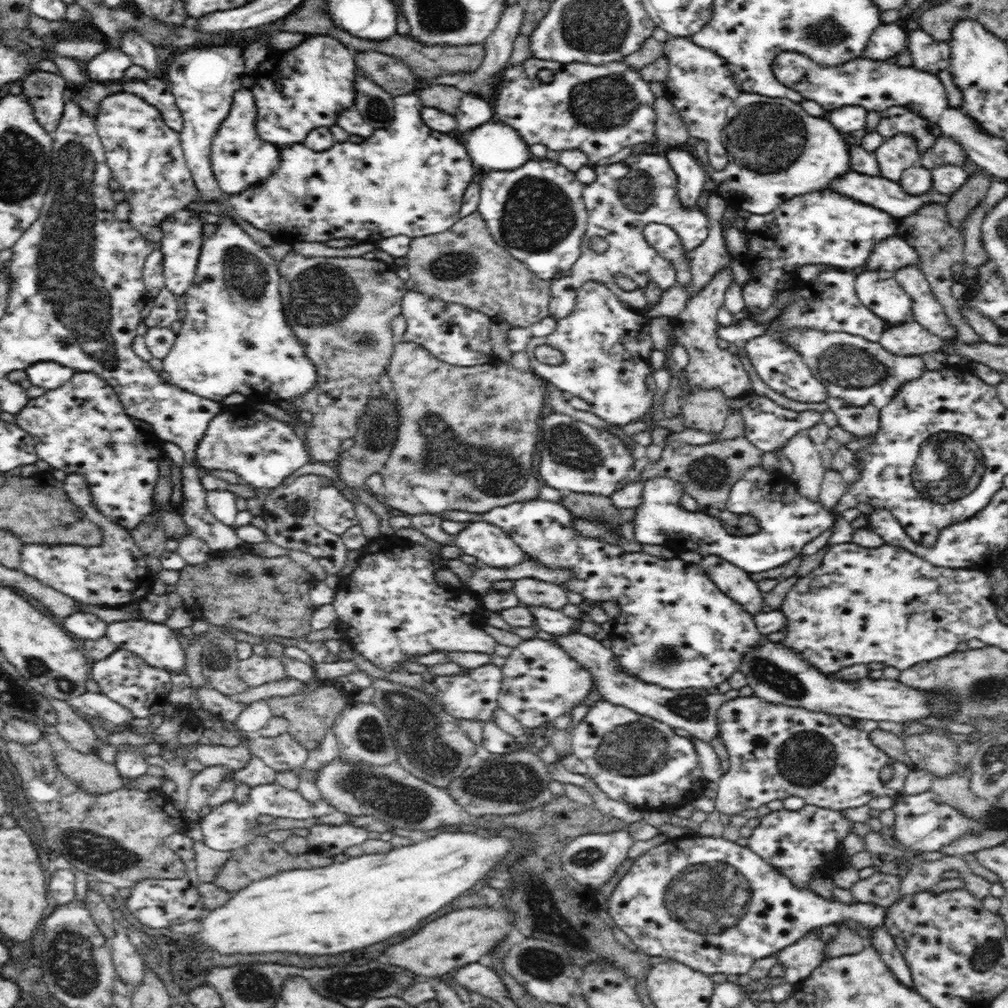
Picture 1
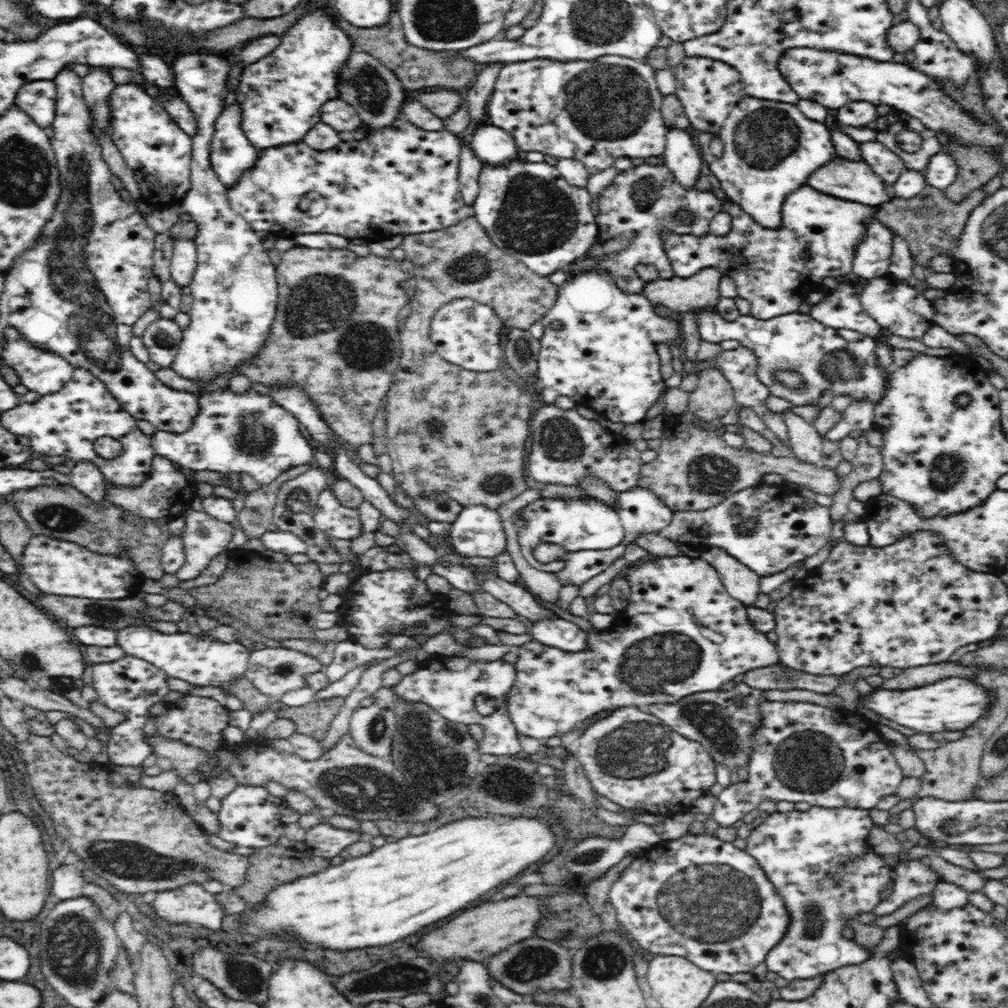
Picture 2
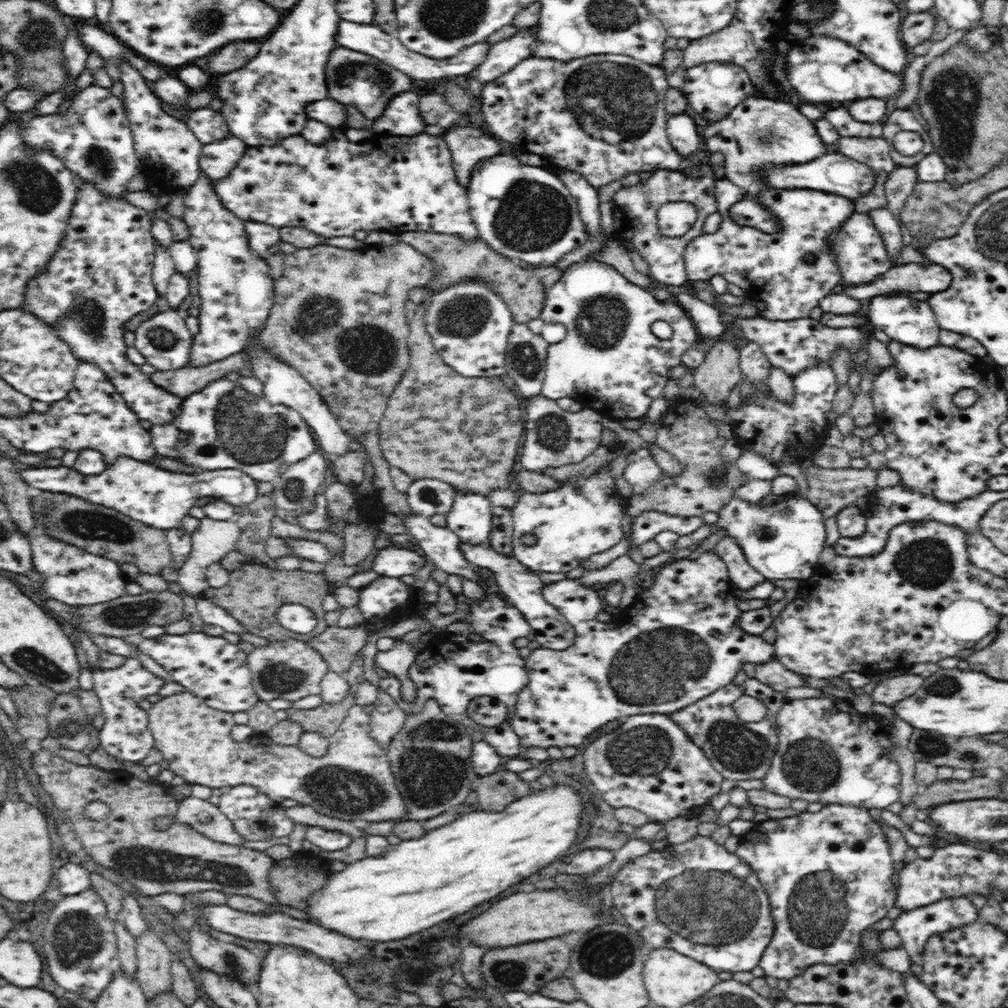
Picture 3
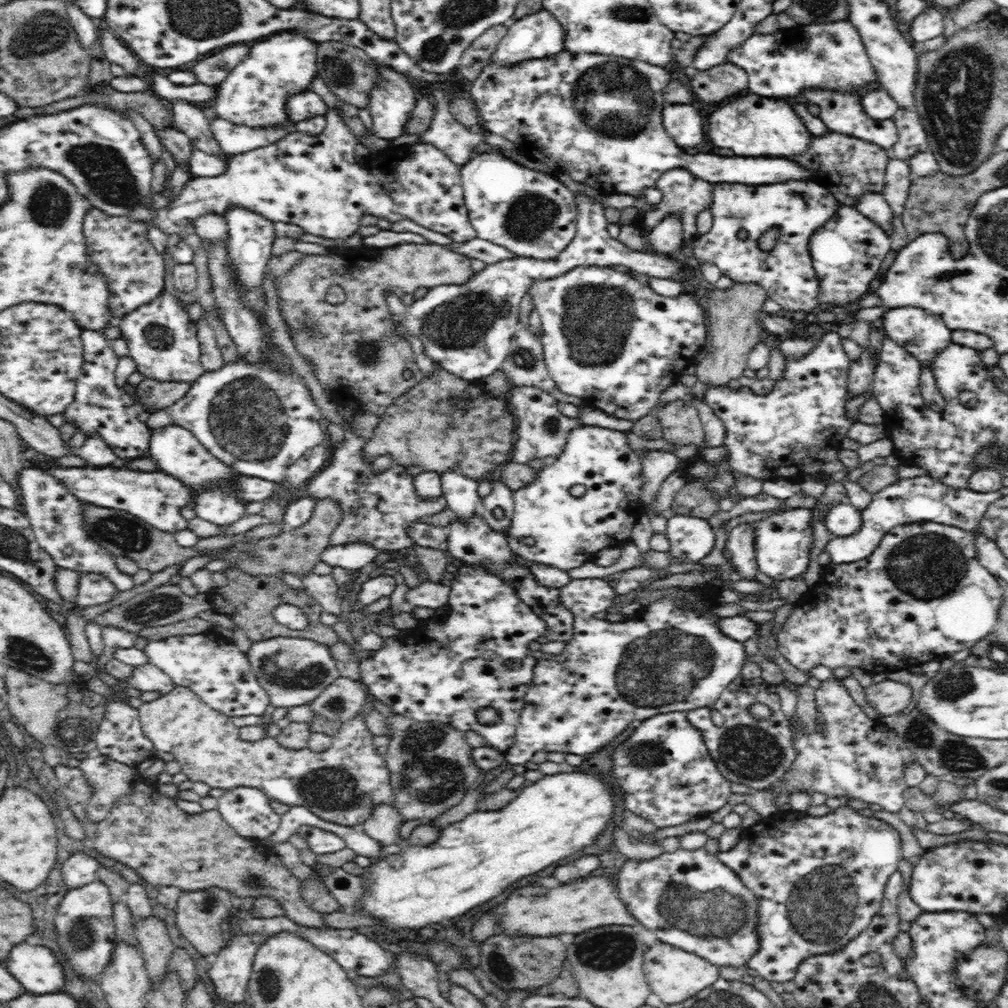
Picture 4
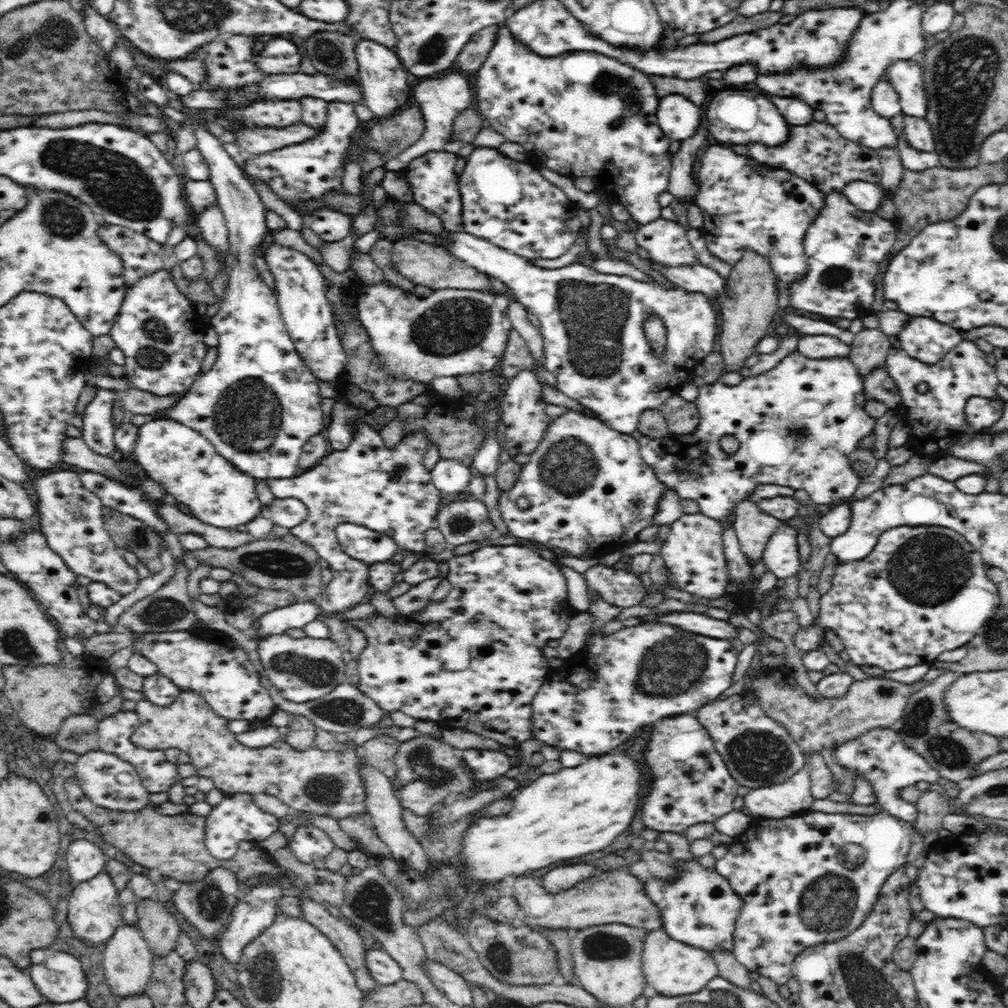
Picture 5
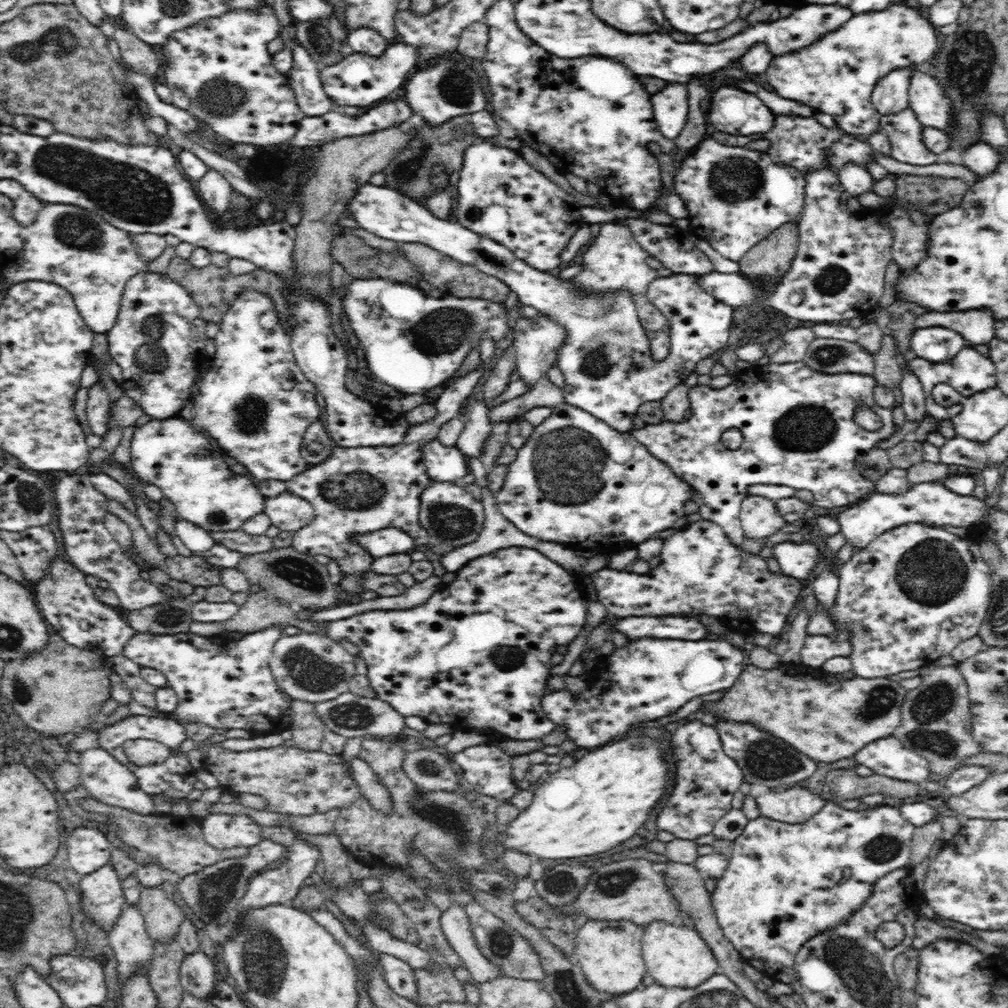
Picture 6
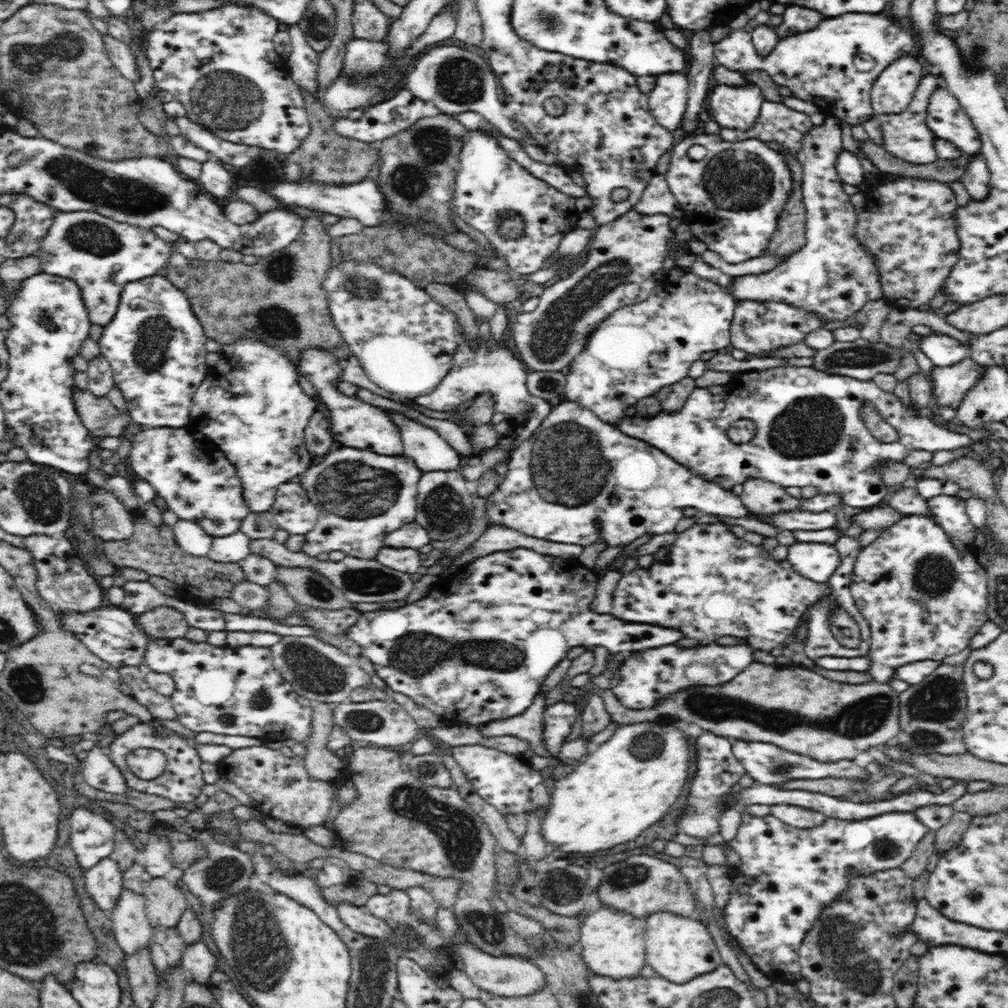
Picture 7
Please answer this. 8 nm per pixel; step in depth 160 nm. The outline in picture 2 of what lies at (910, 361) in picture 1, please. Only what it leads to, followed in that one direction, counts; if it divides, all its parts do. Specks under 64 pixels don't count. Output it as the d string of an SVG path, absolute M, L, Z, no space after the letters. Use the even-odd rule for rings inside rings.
M694 309L697 314L698 333L700 338L706 340L707 343L714 342L718 344L724 340L738 340L740 347L744 346L754 351L757 358L757 377L768 387L768 391L776 397L789 400L794 406L816 405L822 394L826 394L826 390L830 390L833 396L851 396L852 402L858 400L869 400L876 405L884 398L884 390L888 384L888 376L893 368L884 368L878 365L875 349L876 343L870 336L860 334L854 330L846 328L830 328L822 325L820 322L812 319L809 314L801 314L799 312L790 312L789 314L776 316L770 320L759 320L755 317L746 315L740 316L735 322L726 322L722 316L716 311L706 311L702 309ZM777 370L796 371L802 376L802 386L800 388L788 388L780 382L774 380L774 373Z

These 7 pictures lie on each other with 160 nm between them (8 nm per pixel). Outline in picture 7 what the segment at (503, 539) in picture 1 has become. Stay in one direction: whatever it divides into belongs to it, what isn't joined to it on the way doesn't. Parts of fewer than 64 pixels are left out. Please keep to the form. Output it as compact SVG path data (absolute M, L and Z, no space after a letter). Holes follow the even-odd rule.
M394 410L388 415L400 429L404 455L412 458L423 472L459 470L463 465L463 457L433 428Z

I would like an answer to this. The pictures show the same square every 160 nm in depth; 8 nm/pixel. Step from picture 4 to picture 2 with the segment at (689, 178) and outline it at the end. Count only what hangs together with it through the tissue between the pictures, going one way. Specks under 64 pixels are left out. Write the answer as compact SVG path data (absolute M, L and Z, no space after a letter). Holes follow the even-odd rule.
M646 163L619 172L614 182L600 194L598 205L598 216L595 216L598 227L596 243L592 244L587 259L571 263L566 271L574 275L578 272L607 270L618 288L626 294L643 294L642 280L634 270L636 264L652 264L658 270L660 279L675 276L664 251L662 236L666 232L696 237L710 236L710 221L723 211L722 203L710 189L684 190L665 164ZM681 211L690 211L694 221L678 223L677 215Z

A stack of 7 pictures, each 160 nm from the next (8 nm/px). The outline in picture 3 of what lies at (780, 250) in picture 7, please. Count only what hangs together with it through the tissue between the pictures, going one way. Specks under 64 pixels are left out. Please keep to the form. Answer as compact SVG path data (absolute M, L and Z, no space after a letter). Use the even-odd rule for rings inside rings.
M717 341L705 354L705 359L693 372L694 385L704 394L708 404L722 404L741 381L738 341Z

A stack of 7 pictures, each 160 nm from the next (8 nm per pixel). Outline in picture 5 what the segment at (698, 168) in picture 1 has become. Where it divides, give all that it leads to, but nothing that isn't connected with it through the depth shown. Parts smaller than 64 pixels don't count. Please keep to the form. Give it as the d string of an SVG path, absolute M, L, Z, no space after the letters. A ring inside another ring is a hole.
M668 94L659 98L657 121L671 140L688 140L700 127L702 107L681 94Z

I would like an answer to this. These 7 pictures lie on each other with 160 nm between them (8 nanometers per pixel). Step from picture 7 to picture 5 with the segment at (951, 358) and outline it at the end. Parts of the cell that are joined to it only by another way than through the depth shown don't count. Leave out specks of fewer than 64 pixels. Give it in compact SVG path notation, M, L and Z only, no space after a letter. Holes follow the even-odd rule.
M912 316L897 334L902 350L924 364L936 364L965 337L959 329L924 316Z

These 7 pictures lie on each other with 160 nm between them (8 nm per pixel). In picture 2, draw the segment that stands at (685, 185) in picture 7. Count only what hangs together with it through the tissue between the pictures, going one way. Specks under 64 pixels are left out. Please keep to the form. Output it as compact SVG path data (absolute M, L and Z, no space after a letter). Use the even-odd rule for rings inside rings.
M804 186L788 196L781 211L782 224L778 230L763 228L760 223L741 211L740 206L730 202L728 196L723 208L732 218L731 232L727 236L696 237L666 232L662 236L664 251L676 276L690 278L704 267L714 267L722 276L732 278L736 283L738 297L750 303L749 316L759 320L770 320L790 312L799 312L800 305L806 298L804 292L808 284L822 283L823 278L835 279L848 274L852 269L854 252L865 238L869 219L877 215L875 208L829 196L810 186ZM803 253L808 253L810 259L804 259Z

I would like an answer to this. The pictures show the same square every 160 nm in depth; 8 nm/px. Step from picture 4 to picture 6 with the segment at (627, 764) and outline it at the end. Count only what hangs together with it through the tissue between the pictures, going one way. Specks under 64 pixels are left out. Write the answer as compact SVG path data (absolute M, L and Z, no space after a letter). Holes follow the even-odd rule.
M699 721L681 722L671 727L670 746L672 746L672 762L676 766L674 786L668 794L666 806L656 816L657 830L666 830L676 838L695 840L702 834L710 834L714 825L730 810L734 793L739 790L743 781L743 772L733 758L723 749L720 735L713 726L707 726Z

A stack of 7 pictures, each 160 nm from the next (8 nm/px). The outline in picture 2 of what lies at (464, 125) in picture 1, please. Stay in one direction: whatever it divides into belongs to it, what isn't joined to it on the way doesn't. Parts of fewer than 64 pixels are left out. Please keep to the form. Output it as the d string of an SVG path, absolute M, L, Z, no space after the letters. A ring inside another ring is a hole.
M504 62L488 63L485 69L476 74L476 82L467 92L465 101L471 120L482 120L487 114L486 104L490 100L498 73L504 64Z

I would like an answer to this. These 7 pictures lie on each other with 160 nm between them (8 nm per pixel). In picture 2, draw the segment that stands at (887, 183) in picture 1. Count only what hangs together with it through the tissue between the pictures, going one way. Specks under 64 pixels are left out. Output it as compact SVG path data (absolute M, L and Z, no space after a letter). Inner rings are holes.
M838 158L830 164L830 170L828 170L828 164L824 168L820 168L818 172L814 172L806 186L812 186L815 190L834 196L840 199L848 200L851 202L858 202L872 208L880 208L880 206L891 202L894 198L890 186L884 183L884 180L880 176L876 176L872 171L872 168L866 164L866 162L850 162L850 160L844 160L844 158Z

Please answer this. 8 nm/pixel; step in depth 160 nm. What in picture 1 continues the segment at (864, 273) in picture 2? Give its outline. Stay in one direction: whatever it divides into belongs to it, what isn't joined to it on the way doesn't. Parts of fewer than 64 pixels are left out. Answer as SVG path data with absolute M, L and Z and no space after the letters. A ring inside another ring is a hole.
M892 236L874 244L873 252L863 268L894 272L904 266L920 267L920 257L907 242L898 236Z

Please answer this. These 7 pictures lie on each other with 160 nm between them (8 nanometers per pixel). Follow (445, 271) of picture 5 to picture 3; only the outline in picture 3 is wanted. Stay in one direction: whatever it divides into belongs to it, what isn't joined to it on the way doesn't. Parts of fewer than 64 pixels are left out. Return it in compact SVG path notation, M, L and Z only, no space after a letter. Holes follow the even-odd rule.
M398 243L395 246L383 246L357 252L357 250L343 250L334 246L319 245L315 248L297 249L296 252L286 255L283 273L275 280L274 305L265 327L257 336L257 346L263 346L282 362L287 362L290 367L295 368L325 399L336 417L342 430L351 440L371 430L377 431L380 419L384 416L387 402L396 384L400 382L401 376L409 365L409 351L407 348L407 336L409 333L408 312L405 312L405 303L408 300L408 291L413 287L424 287L429 285L435 277L435 266L426 255L412 249L410 245Z

